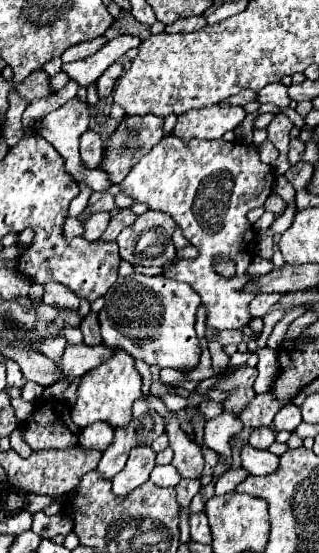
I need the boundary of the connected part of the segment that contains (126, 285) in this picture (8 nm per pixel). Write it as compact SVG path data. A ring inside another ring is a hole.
M133 273L115 281L115 287L105 295L105 307L99 311L99 325L103 343L109 347L121 347L137 359L145 359L149 365L193 369L199 363L201 347L195 335L195 311L199 295L195 295L189 283L167 279L165 275L141 275Z

